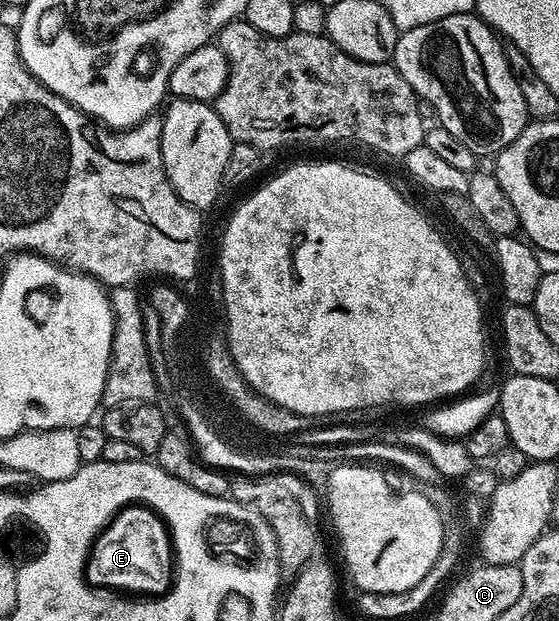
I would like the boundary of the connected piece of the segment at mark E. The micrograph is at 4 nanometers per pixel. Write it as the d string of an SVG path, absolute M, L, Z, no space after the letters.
M147 506L121 508L112 517L112 523L96 537L86 565L89 584L105 590L123 590L128 594L159 593L160 584L167 585L173 576L174 545L169 529Z

